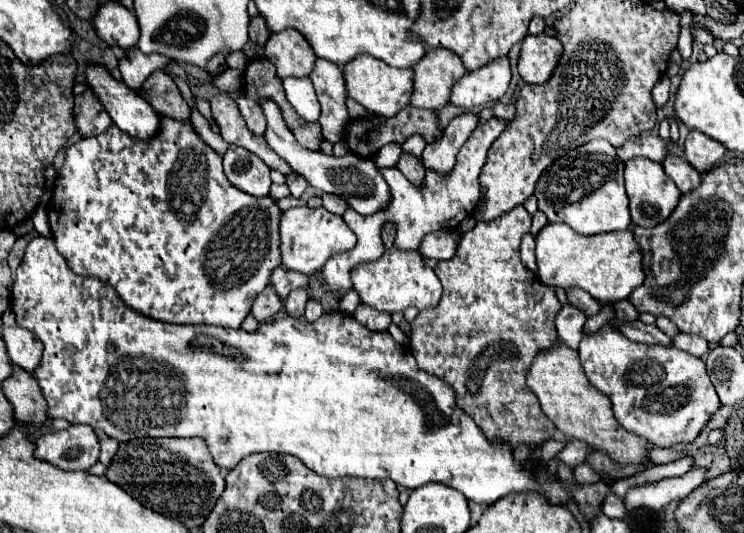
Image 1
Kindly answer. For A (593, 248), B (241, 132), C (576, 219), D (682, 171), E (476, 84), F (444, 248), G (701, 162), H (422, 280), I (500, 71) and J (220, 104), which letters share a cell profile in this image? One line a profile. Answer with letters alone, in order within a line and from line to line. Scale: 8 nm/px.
A
B J
C
D
E I
F
G
H

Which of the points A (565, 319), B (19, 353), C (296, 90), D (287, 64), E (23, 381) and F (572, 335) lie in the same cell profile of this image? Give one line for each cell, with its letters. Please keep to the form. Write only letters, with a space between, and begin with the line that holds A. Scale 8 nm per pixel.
A F
B
C
D
E

